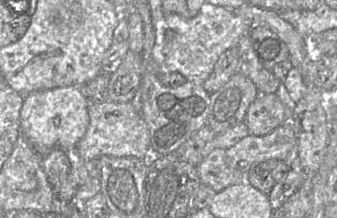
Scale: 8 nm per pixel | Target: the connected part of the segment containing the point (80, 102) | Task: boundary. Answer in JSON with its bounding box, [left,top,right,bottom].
[20,86,89,155]

